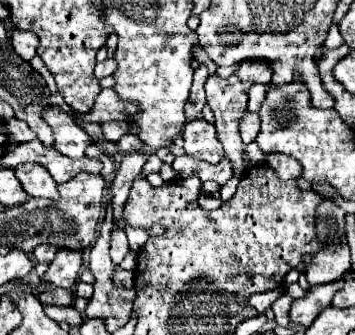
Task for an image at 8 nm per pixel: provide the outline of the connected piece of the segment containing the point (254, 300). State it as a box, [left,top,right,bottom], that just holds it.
[247,288,283,312]

